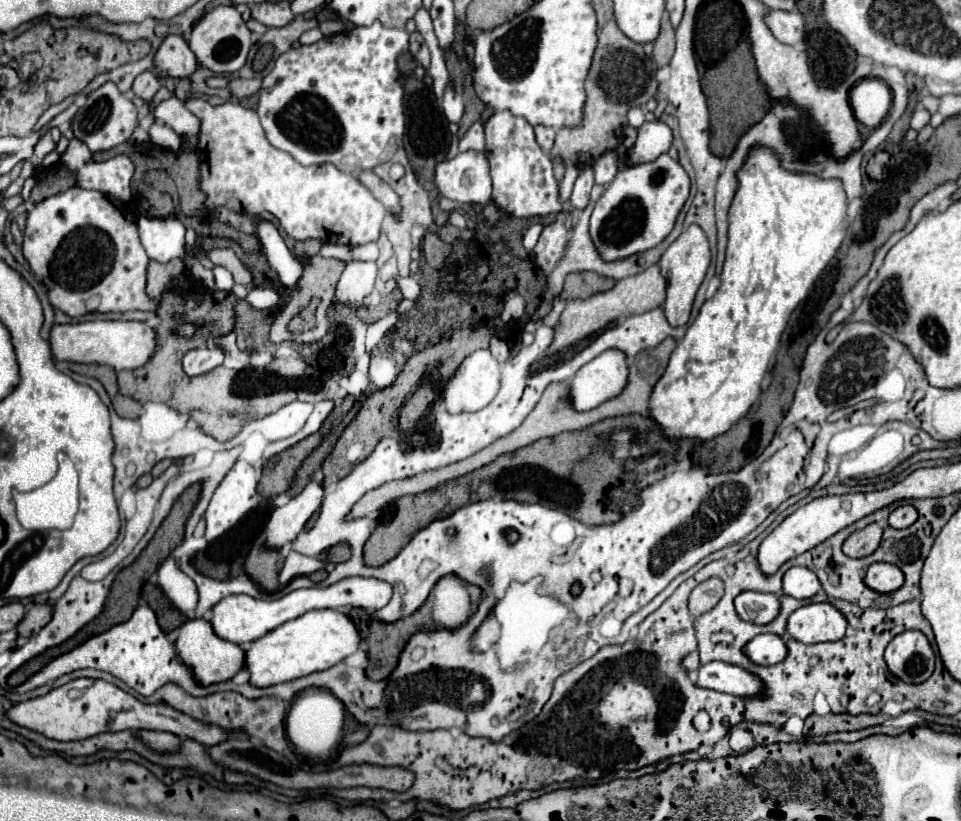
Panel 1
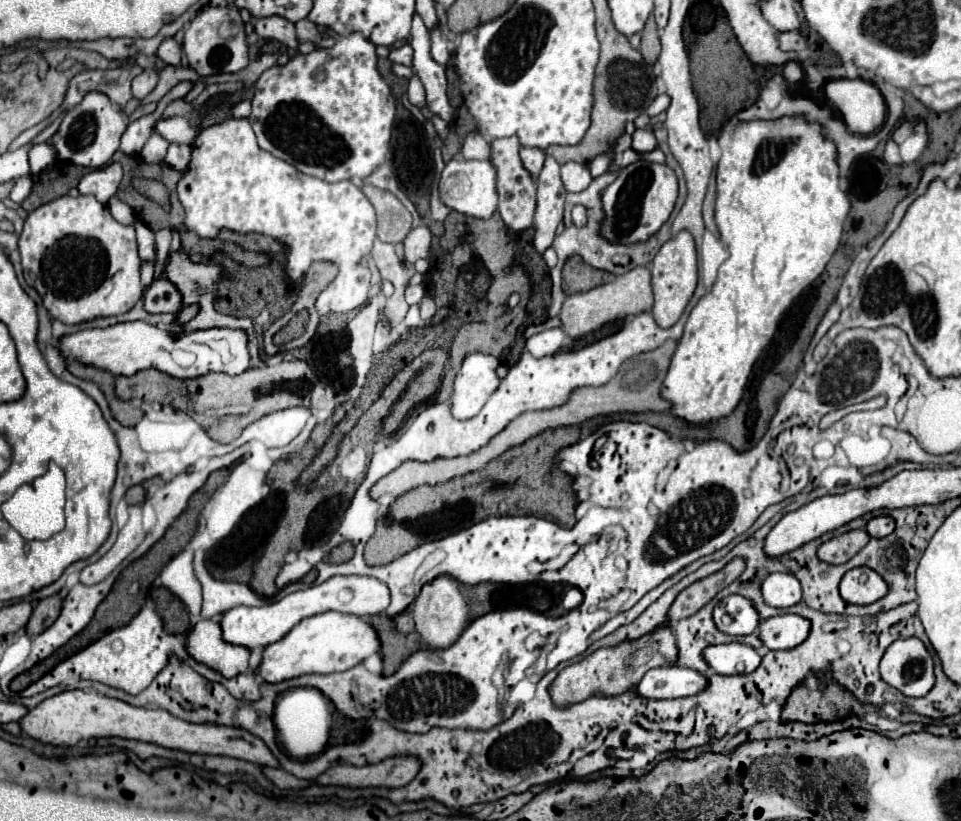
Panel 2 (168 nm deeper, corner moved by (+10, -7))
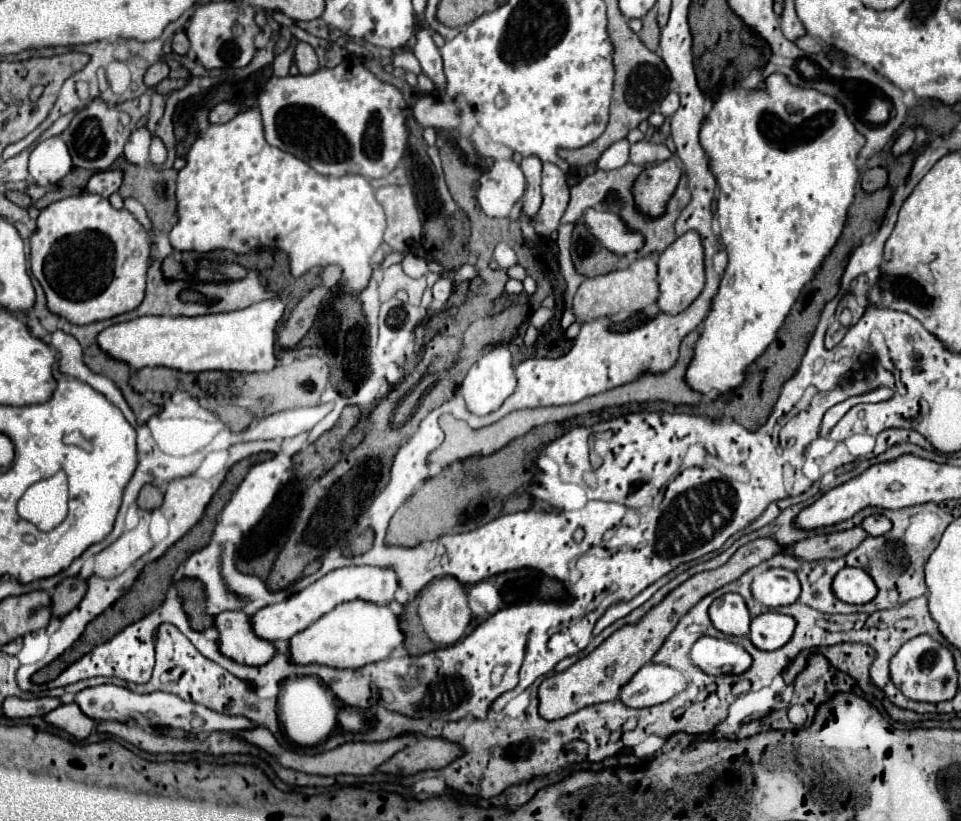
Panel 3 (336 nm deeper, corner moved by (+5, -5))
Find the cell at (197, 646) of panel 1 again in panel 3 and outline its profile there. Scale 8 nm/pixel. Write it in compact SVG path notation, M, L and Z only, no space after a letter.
M241 610L221 612L215 616L215 626L219 630L221 654L233 658L239 664L263 666L277 652L273 642L255 636L251 628L251 616Z

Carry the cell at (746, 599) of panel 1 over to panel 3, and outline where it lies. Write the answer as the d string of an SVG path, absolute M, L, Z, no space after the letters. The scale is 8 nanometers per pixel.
M723 594L709 606L709 618L713 626L729 636L749 634L749 610L739 594Z

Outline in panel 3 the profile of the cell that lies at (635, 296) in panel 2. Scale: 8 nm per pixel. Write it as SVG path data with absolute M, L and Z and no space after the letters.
M637 258L627 268L615 270L603 276L585 278L579 286L575 300L573 300L573 314L577 322L587 322L589 318L611 316L621 310L641 310L659 298L659 284L657 284L657 264L651 258Z

